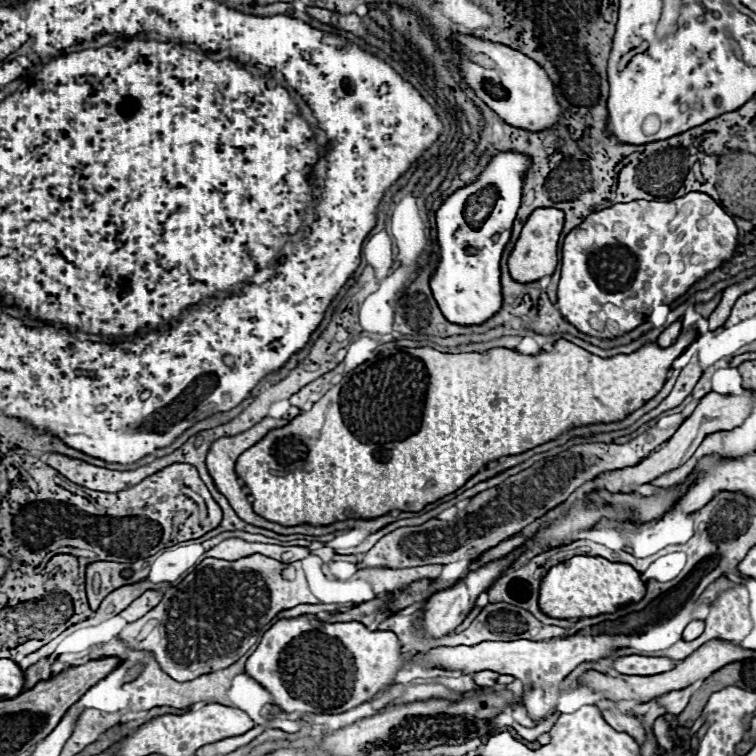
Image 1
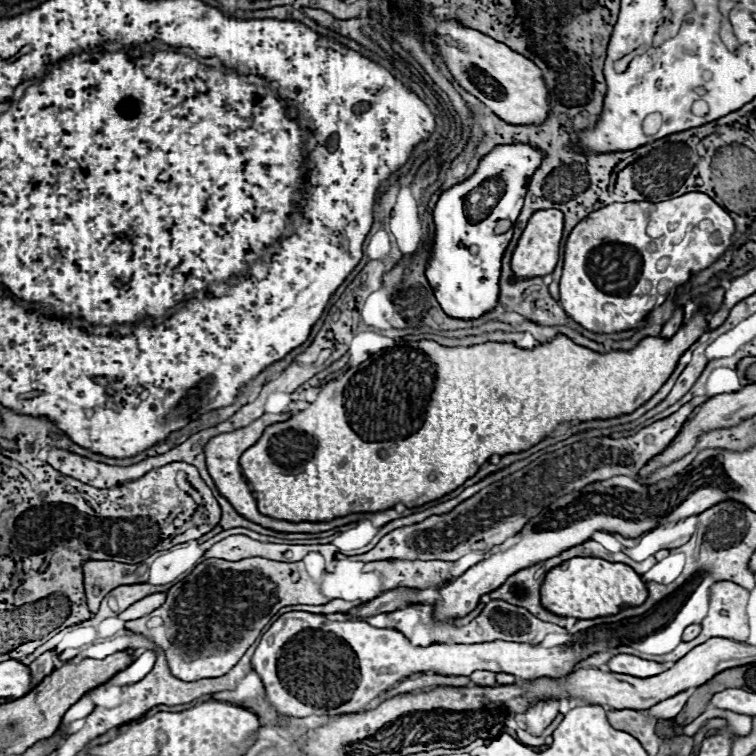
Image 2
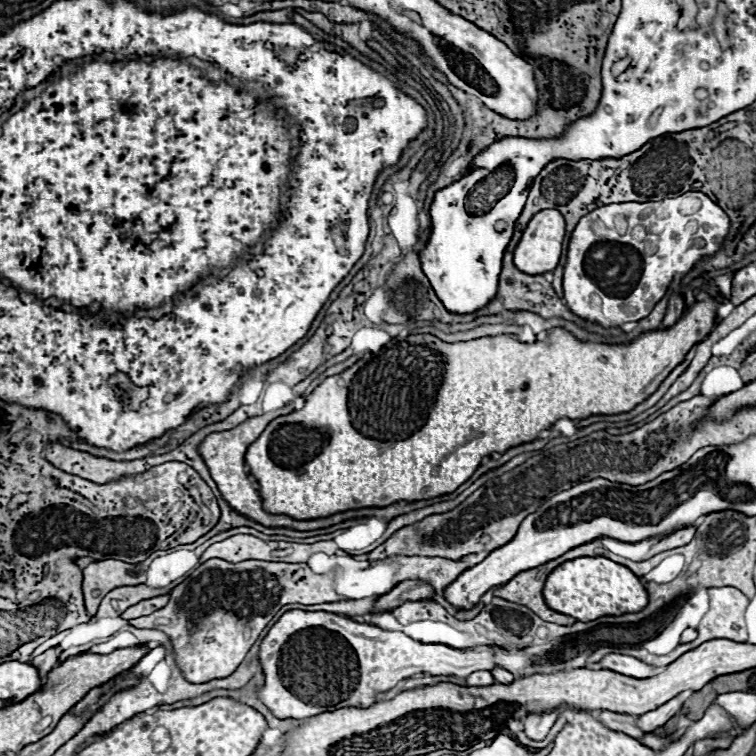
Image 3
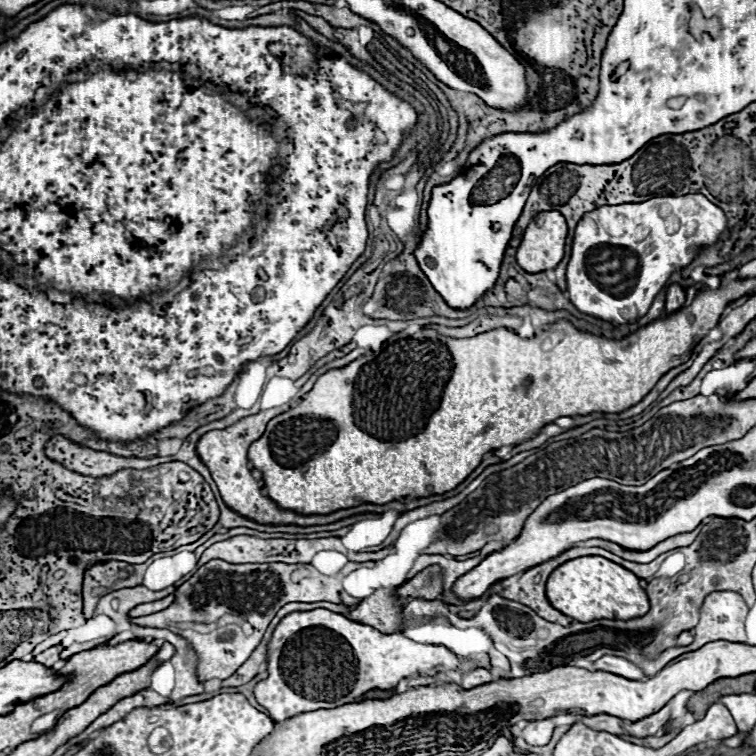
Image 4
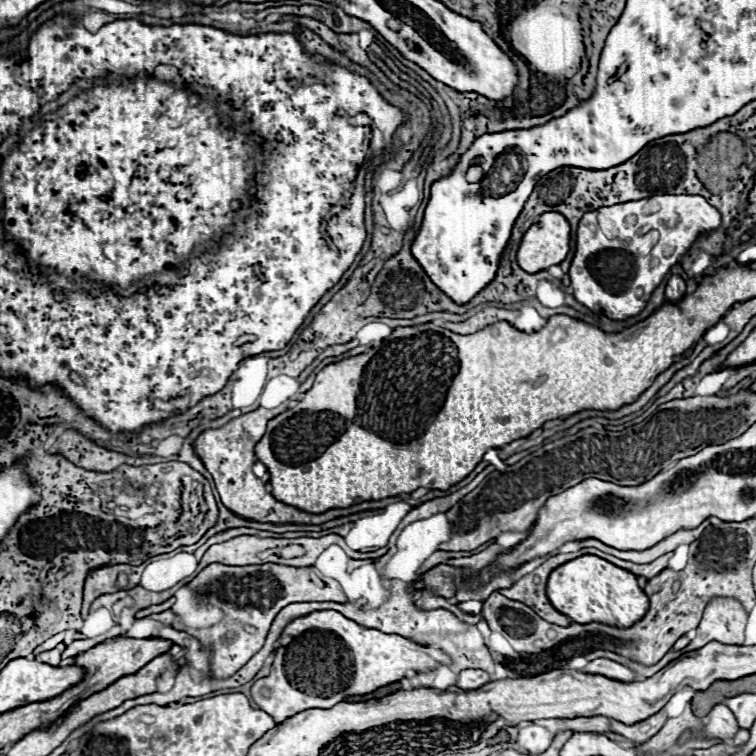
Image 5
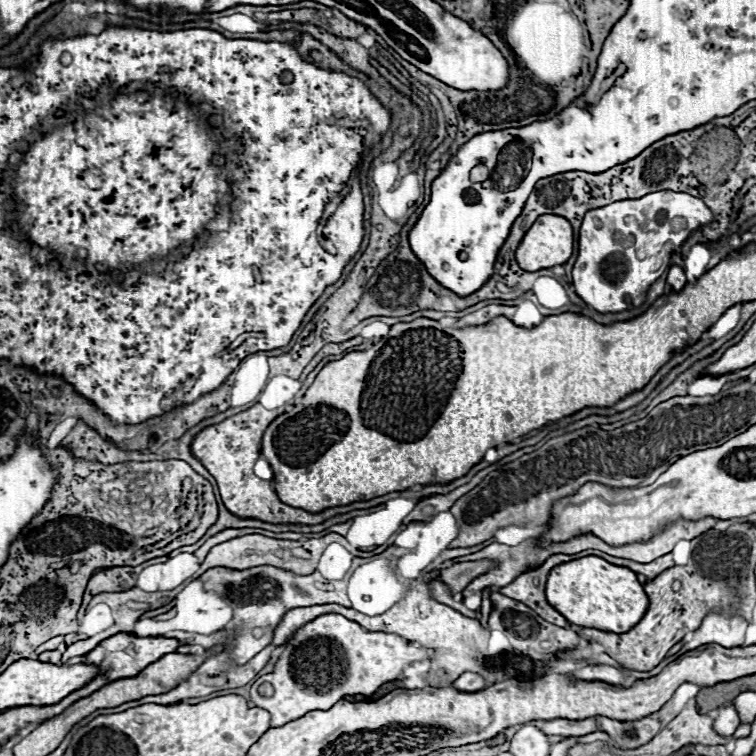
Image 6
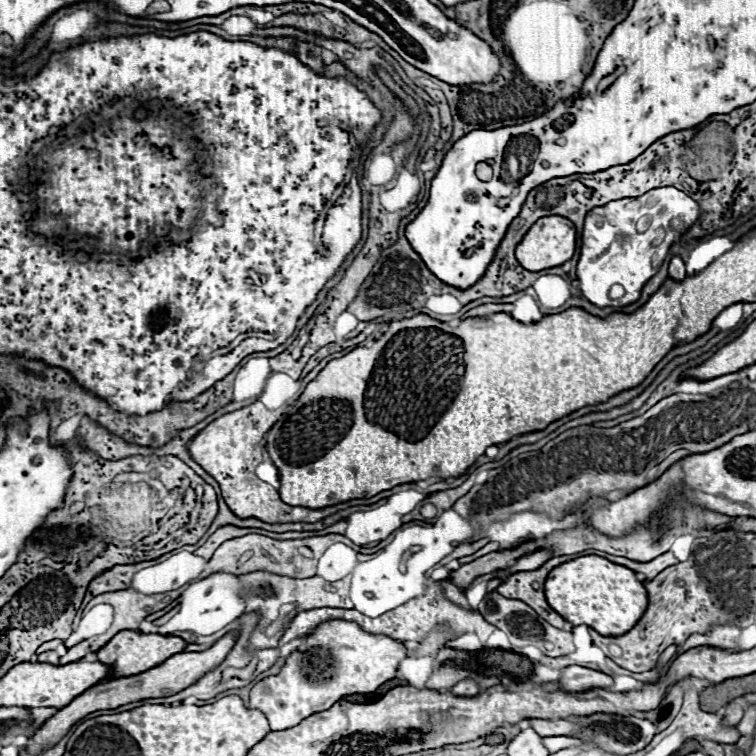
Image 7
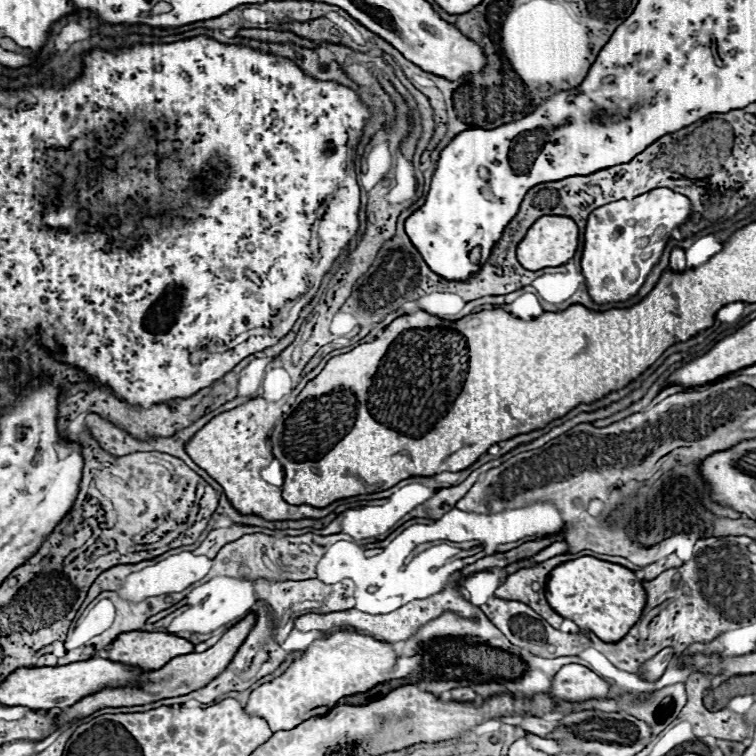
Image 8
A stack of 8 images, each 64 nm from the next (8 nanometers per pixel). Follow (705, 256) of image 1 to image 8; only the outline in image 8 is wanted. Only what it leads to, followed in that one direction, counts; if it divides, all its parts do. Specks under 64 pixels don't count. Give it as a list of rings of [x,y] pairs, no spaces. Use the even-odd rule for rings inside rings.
[[[656,188],[632,200],[616,200],[616,202],[596,208],[588,216],[588,224],[584,232],[584,250],[582,250],[582,274],[586,276],[586,284],[588,284],[588,292],[592,300],[598,304],[604,304],[604,302],[624,302],[630,296],[634,296],[644,284],[652,266],[660,260],[662,250],[666,242],[670,240],[672,230],[684,224],[690,214],[692,214],[690,200],[668,188]]]

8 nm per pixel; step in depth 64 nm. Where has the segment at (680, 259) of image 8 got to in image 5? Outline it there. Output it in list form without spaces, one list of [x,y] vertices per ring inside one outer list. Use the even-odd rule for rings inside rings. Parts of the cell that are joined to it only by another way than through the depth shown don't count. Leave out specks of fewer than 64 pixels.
[[[672,274],[672,276],[668,278],[668,284],[666,284],[666,298],[668,298],[670,302],[678,302],[684,294],[686,294],[686,282],[682,280],[682,276]]]

